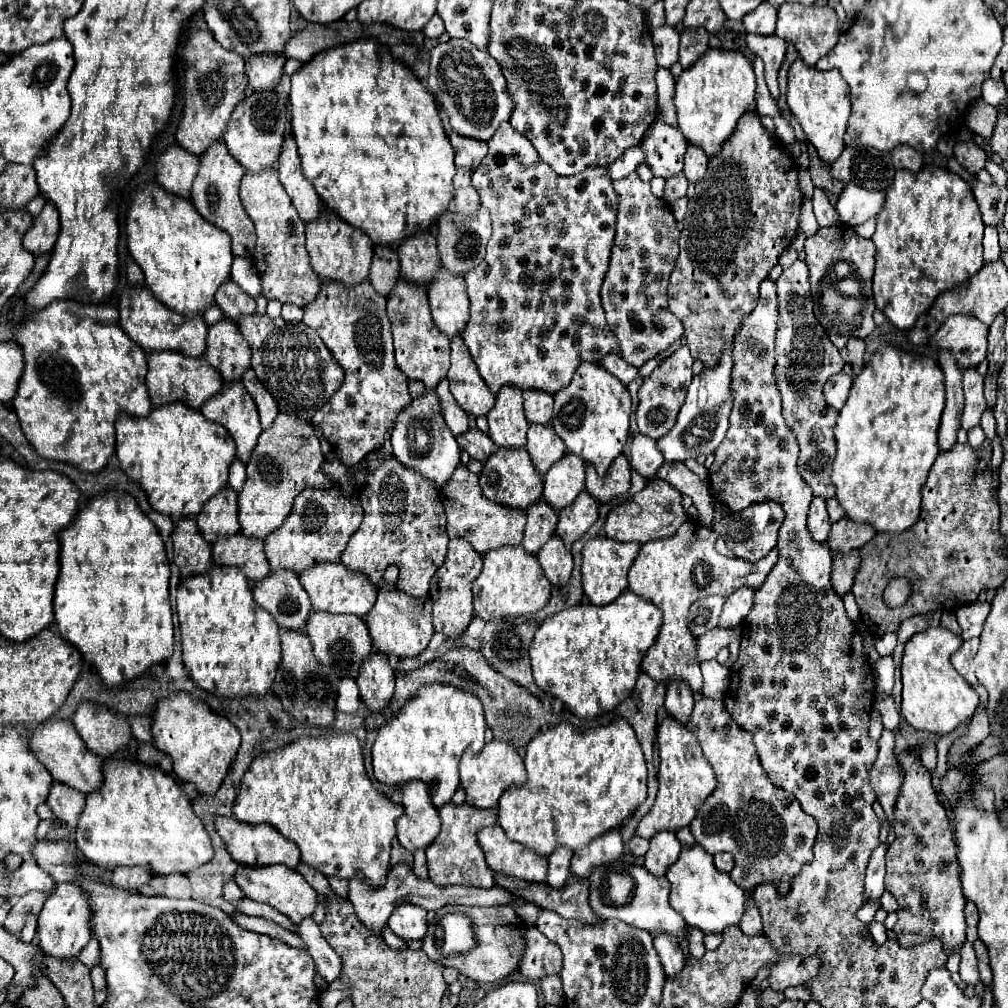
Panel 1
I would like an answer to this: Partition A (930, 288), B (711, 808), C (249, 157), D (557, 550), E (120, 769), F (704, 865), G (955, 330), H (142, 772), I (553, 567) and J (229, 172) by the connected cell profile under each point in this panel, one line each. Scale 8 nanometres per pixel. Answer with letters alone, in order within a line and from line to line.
A
B
C
D I
E H
F
G
J

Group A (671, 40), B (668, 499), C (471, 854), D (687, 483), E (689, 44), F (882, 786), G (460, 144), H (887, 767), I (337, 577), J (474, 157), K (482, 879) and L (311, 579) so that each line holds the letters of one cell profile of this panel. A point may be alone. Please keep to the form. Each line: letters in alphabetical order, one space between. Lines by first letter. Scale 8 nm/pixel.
A
B
C K
D
E
F H
G J
I L

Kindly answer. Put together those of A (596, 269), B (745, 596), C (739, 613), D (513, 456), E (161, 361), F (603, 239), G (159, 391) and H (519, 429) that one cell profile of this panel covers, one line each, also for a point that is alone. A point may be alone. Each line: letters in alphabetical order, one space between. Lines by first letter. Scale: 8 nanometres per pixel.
A F
B C
D
E G
H

